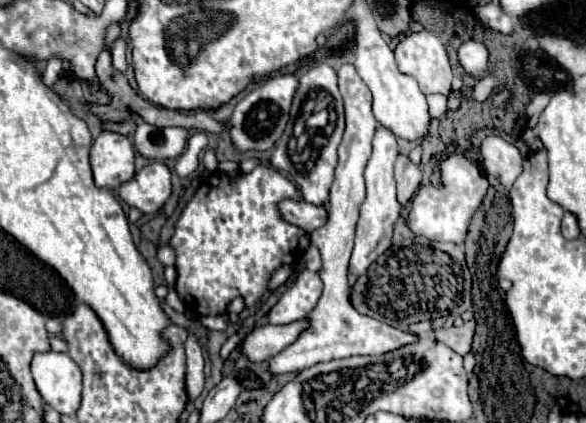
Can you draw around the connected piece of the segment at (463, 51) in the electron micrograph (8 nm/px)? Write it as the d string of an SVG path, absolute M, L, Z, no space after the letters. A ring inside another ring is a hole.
M465 41L459 51L459 63L463 67L463 71L469 77L481 77L487 69L487 61L489 61L489 51L481 41Z

